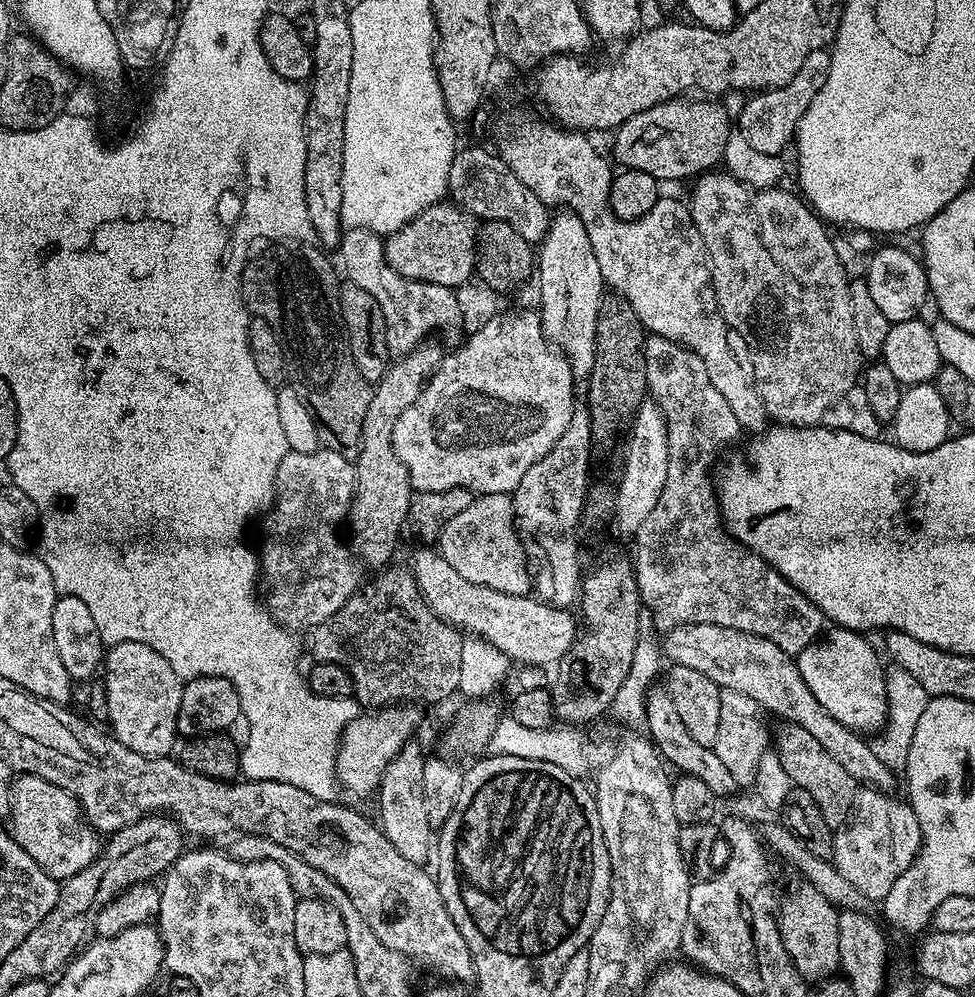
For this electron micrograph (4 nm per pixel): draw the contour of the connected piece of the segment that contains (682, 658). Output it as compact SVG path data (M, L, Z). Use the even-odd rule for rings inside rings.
M687 624L671 628L663 633L662 652L669 661L678 666L690 666L690 670L698 670L722 688L738 690L752 698L758 708L765 713L774 712L781 716L781 721L797 724L809 732L826 750L830 750L830 758L855 778L857 785L867 786L881 792L891 793L896 784L897 773L878 762L878 754L874 754L871 743L859 733L851 732L842 722L830 718L826 710L810 692L810 686L802 680L795 659L783 652L774 642L761 636L746 634L742 630L734 630L726 626L713 624Z

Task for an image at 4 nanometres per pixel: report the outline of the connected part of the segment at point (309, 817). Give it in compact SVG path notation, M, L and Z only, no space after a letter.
M153 756L150 761L150 782L118 782L118 790L80 790L80 797L73 794L73 798L80 803L84 819L101 834L122 830L144 816L167 814L189 837L201 836L204 842L212 842L208 840L216 840L227 832L270 838L270 842L278 842L278 846L286 846L286 850L298 854L298 858L309 864L313 873L320 875L321 872L329 876L348 895L347 903L362 914L366 926L378 934L382 946L390 946L390 950L407 958L417 956L448 976L468 981L473 979L472 955L466 946L466 938L458 934L458 926L454 926L454 918L450 918L442 902L435 875L431 871L423 872L423 867L402 858L402 854L394 850L373 821L371 824L362 813L347 808L341 802L319 800L314 794L306 794L306 790L298 790L298 786L290 786L290 782L245 779L244 784L240 783L206 778L188 771L183 764L168 756Z

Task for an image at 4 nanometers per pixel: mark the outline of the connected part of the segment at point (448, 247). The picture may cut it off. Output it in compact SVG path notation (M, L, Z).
M441 202L422 210L406 226L384 240L384 261L402 278L430 282L453 290L473 279L476 270L478 221L465 208L451 202Z

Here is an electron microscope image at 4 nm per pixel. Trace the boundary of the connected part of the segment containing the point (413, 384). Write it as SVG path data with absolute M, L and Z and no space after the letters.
M432 343L420 344L414 351L389 363L387 374L373 387L370 407L366 410L366 422L362 422L360 453L354 461L356 489L352 495L347 523L350 528L352 524L350 547L353 553L375 570L393 563L396 543L402 540L402 522L406 518L406 506L410 506L414 489L406 474L406 466L402 466L402 462L398 462L398 454L394 454L394 426L398 418L402 418L403 412L414 406L414 398L422 394L425 384L440 364L442 351Z

